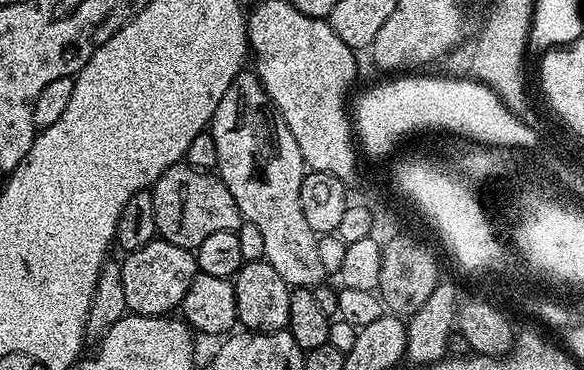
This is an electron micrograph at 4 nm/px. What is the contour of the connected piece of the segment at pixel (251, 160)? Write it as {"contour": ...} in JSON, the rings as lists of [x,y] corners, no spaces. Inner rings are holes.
{"contour":[[[237,74],[232,84],[228,84],[228,92],[224,92],[216,108],[208,133],[216,140],[218,177],[228,188],[228,192],[232,192],[243,219],[260,228],[264,239],[264,261],[272,264],[272,268],[276,268],[276,273],[292,288],[323,285],[327,272],[324,264],[320,264],[319,235],[314,234],[312,228],[308,228],[308,220],[304,220],[304,212],[300,212],[300,184],[303,176],[308,173],[308,167],[300,156],[300,147],[297,146],[296,139],[292,132],[288,132],[288,124],[284,124],[278,111],[270,105],[270,98],[260,84],[257,74]]]}

